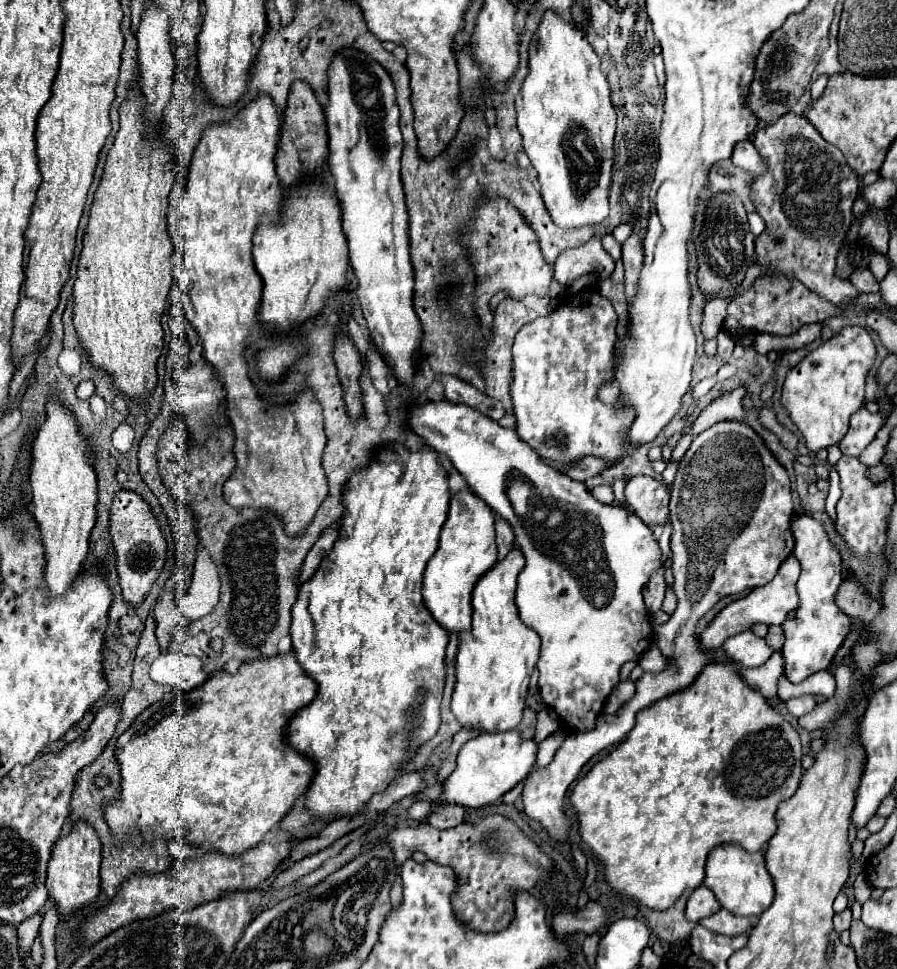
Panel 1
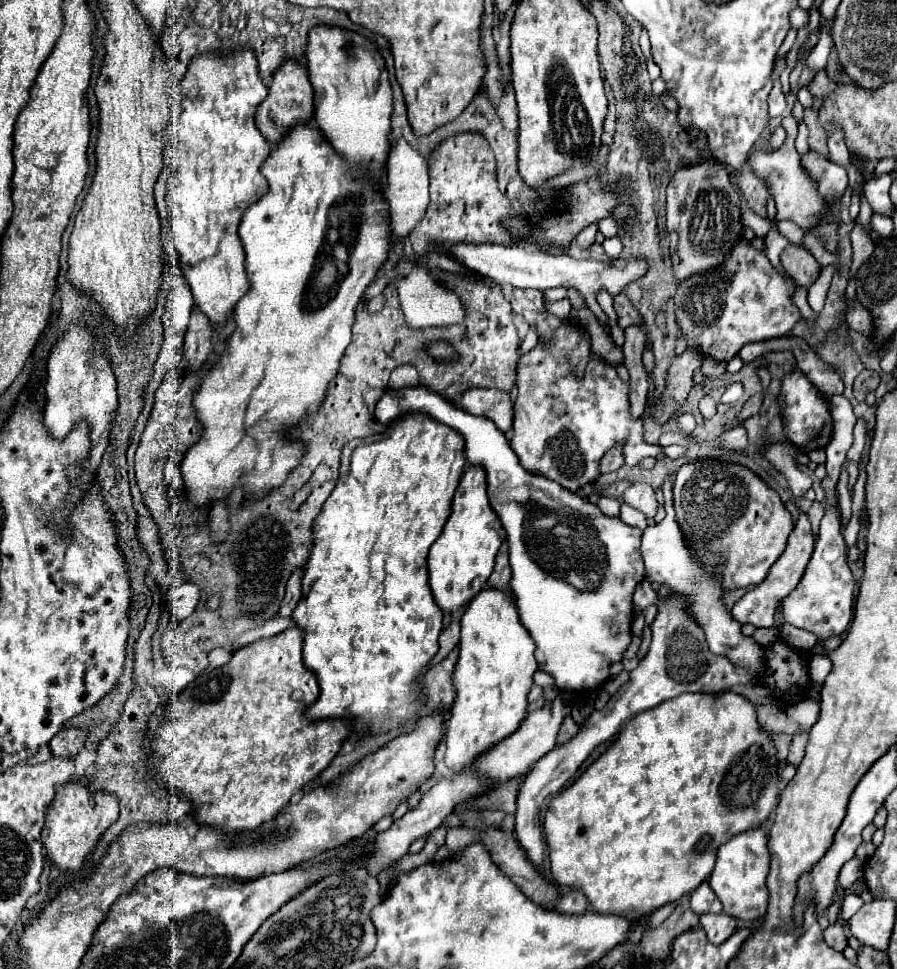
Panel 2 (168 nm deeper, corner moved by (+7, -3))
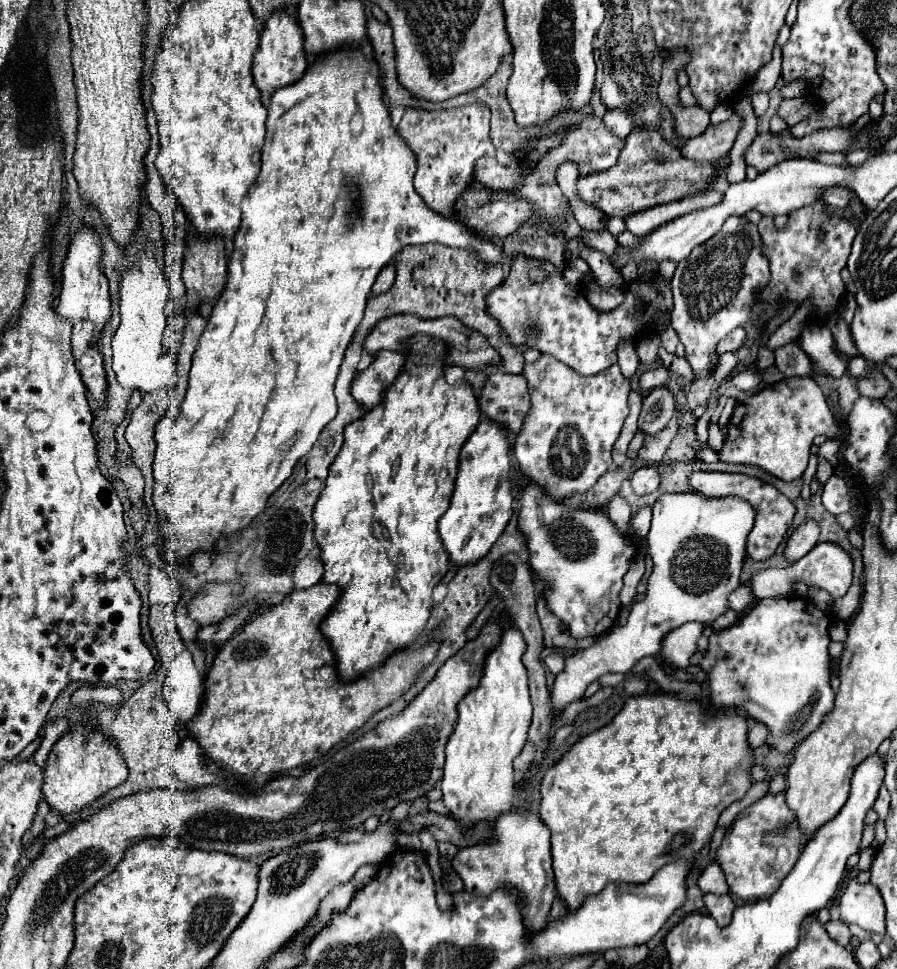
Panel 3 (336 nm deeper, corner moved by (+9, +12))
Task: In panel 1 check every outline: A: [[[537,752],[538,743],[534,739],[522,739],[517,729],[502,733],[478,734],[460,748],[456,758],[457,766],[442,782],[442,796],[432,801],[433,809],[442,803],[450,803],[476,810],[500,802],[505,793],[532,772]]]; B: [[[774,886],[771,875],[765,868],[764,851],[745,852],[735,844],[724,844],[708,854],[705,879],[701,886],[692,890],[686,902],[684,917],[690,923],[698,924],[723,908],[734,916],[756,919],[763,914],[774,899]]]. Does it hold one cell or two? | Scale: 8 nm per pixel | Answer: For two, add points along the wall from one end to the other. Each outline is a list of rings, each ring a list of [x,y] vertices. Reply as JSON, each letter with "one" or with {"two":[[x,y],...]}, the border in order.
{"A":"one","B":{"two":[[703,883],[714,895],[722,907]]}}

